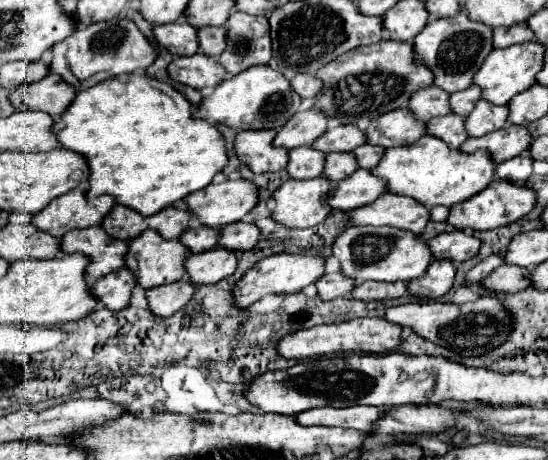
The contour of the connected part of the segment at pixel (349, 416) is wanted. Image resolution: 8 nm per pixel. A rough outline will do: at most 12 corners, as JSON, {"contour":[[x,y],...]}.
{"contour":[[376,406],[312,408],[296,416],[312,426],[370,430]]}

